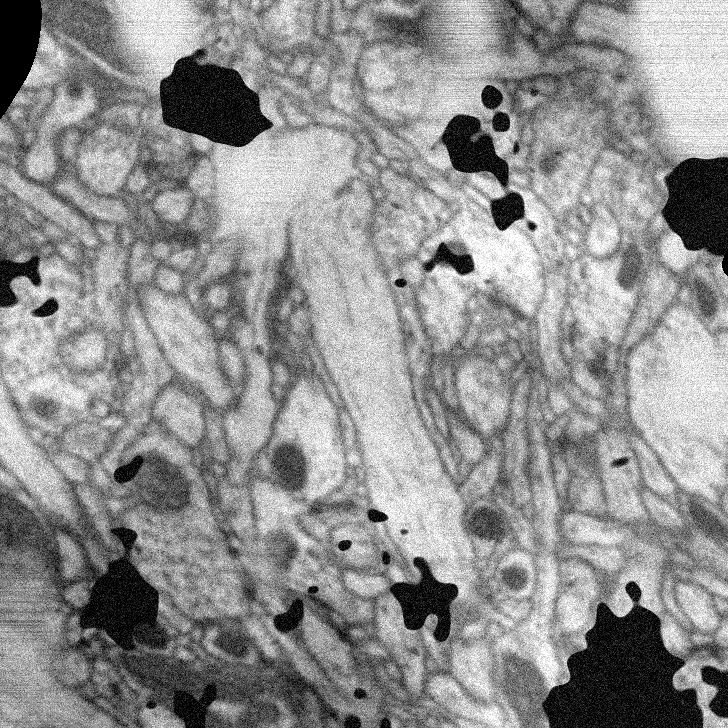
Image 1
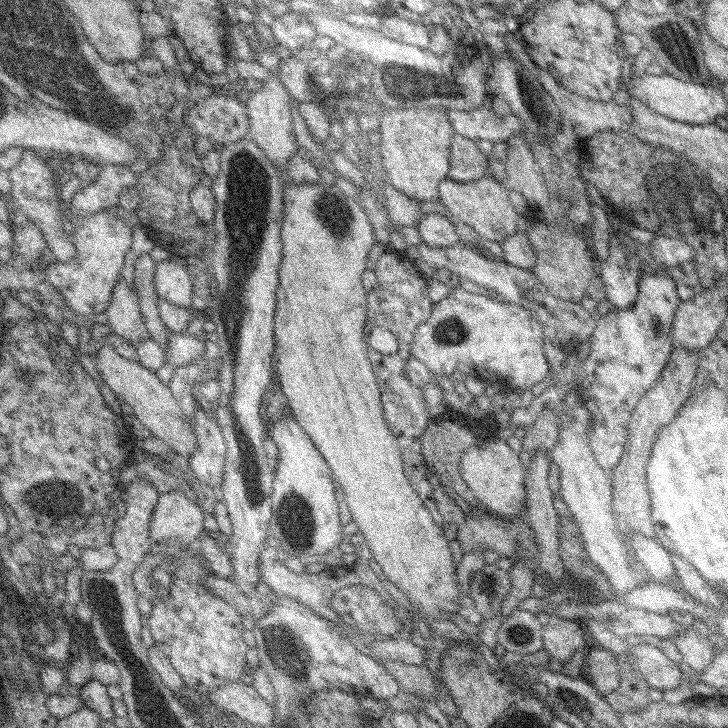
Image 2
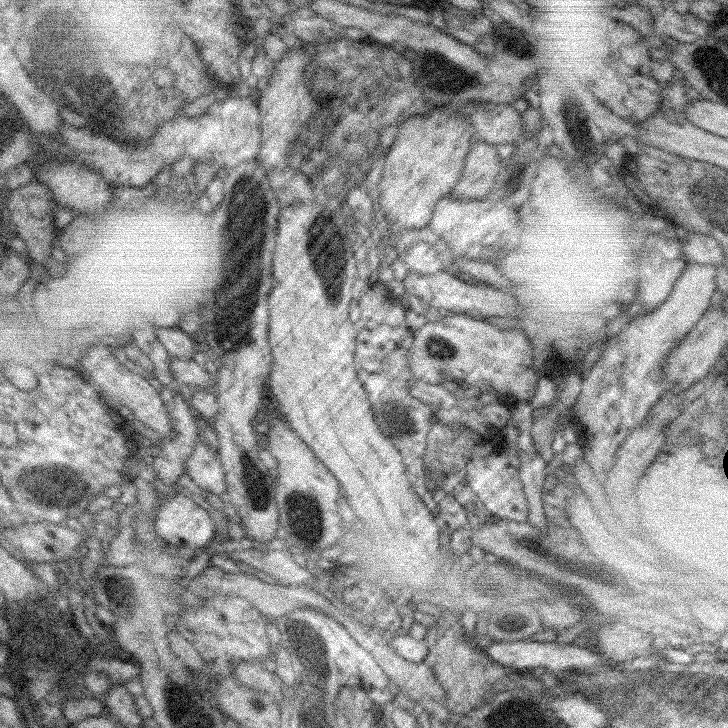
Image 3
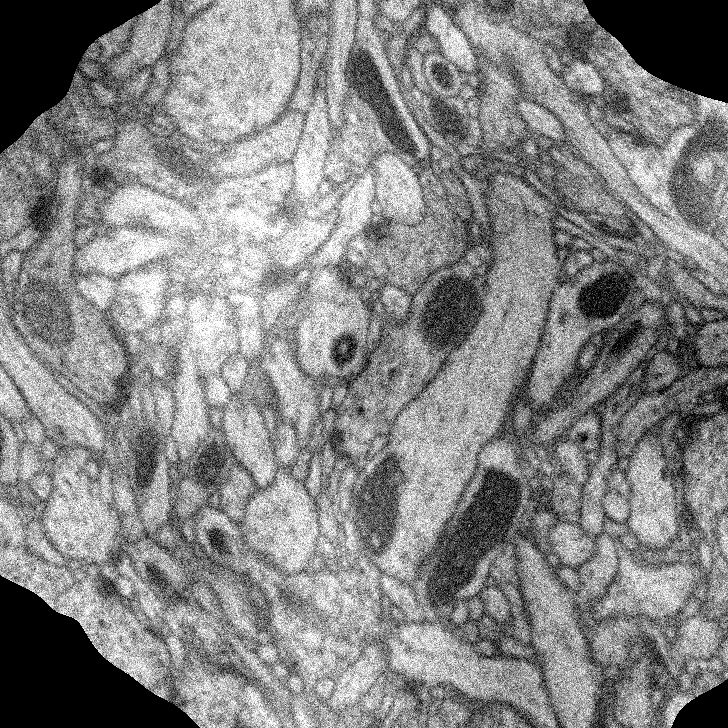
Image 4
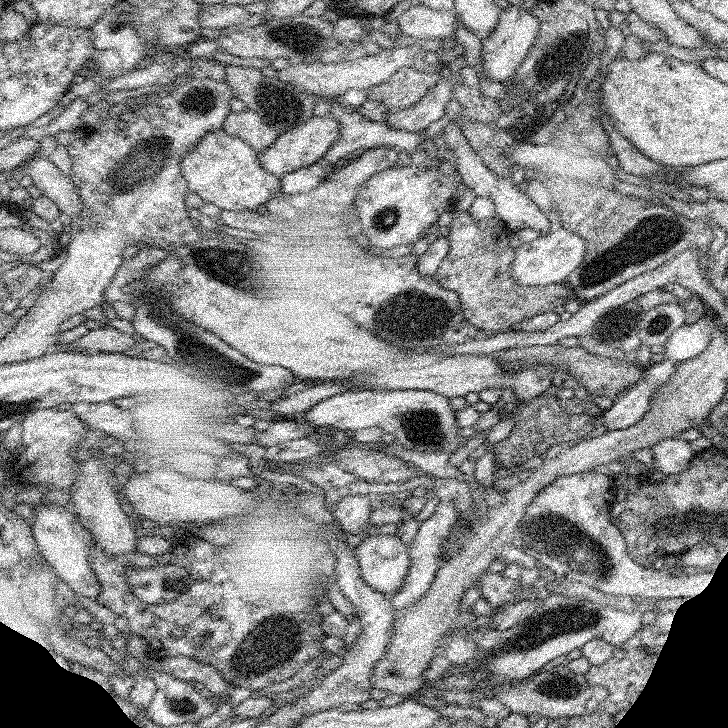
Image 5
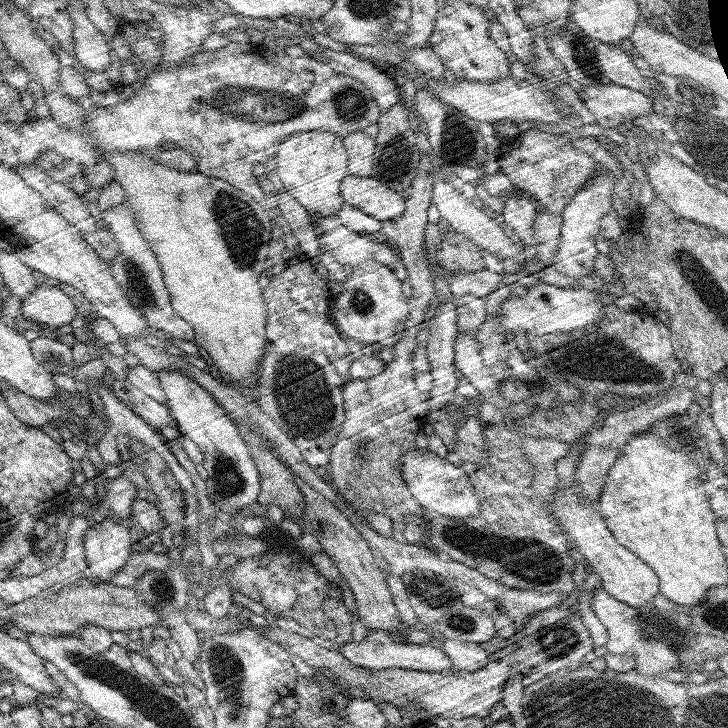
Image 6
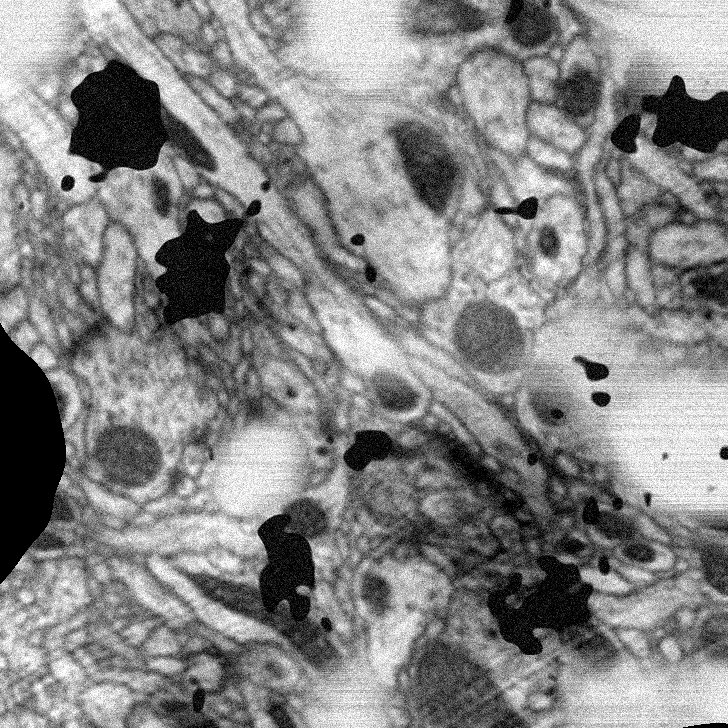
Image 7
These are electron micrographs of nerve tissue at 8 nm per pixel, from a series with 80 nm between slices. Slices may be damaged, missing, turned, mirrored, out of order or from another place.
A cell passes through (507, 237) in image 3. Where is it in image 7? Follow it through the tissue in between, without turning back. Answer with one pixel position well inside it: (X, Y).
(548, 123)

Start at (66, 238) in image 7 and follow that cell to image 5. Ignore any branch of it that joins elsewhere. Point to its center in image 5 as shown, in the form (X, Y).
(63, 538)

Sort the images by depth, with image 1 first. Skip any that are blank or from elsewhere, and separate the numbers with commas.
1, 2, 3, 4, 5, 6, 7

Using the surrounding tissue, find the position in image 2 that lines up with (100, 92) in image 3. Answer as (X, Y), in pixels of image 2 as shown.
(79, 77)

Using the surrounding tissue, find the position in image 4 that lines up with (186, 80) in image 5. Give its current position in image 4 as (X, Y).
(201, 553)

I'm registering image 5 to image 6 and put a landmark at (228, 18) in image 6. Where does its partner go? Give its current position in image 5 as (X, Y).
(44, 128)

